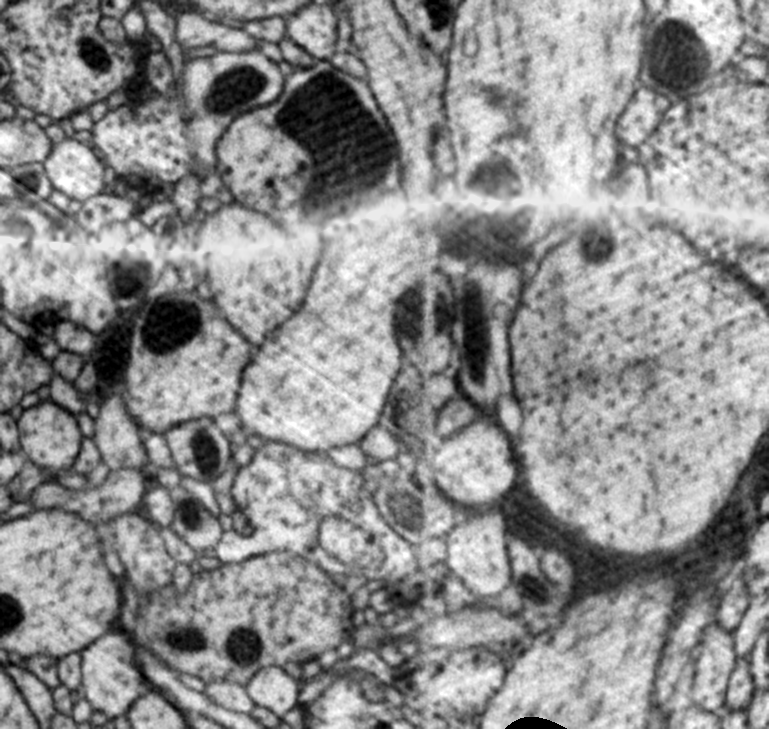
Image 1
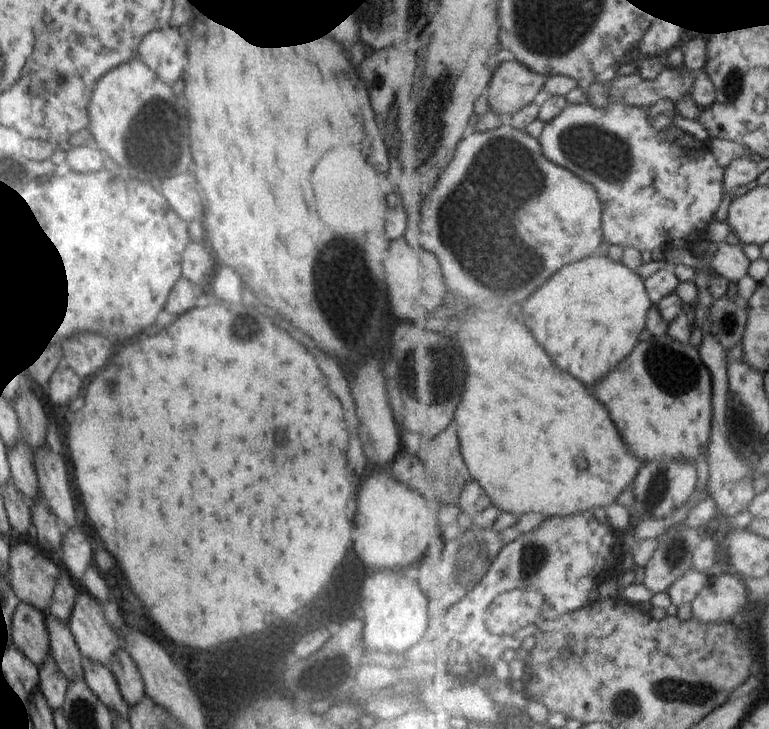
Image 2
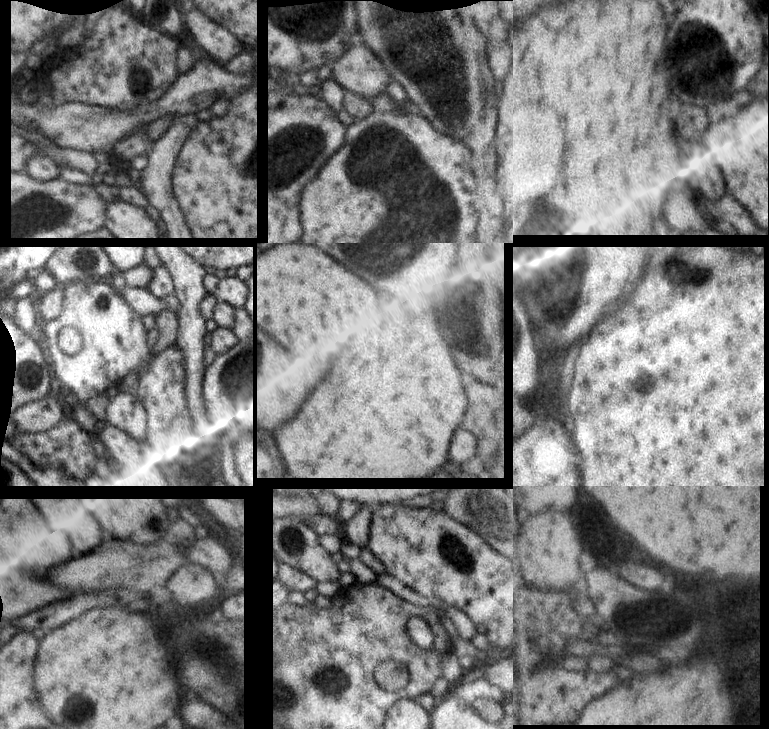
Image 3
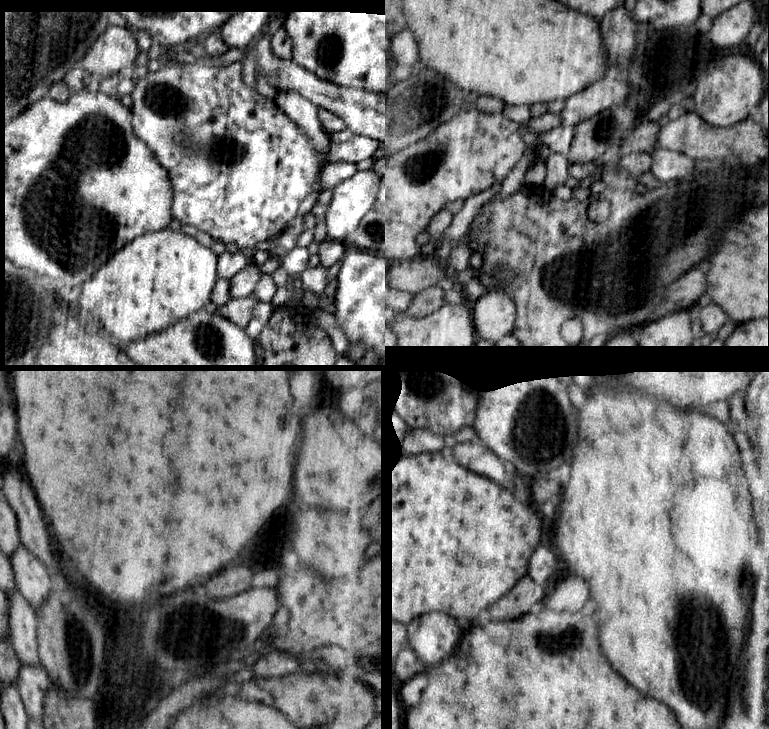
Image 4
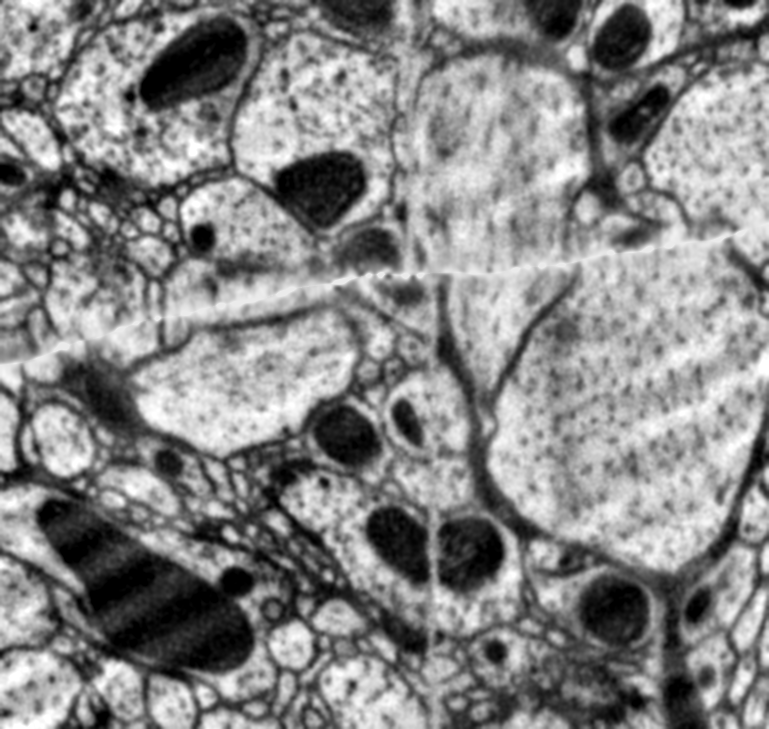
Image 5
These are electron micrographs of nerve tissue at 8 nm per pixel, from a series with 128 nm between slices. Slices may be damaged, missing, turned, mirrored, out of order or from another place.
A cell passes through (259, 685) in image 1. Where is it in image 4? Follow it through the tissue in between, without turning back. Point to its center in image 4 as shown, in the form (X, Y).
(493, 316)

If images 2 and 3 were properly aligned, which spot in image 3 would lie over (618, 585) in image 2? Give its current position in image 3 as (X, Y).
(358, 577)

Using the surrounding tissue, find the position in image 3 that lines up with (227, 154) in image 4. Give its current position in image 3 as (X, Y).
(245, 166)

